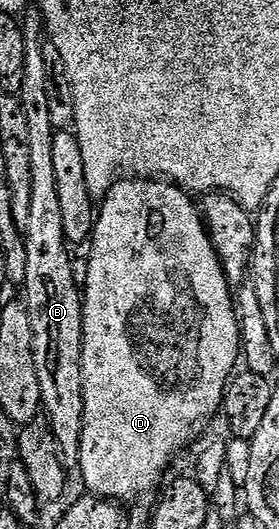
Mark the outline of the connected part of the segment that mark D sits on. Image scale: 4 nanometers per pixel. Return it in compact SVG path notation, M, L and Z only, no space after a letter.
M127 177L119 179L110 186L110 192L106 194L106 198L101 200L100 210L97 212L94 221L94 234L90 236L88 250L90 250L90 260L86 263L86 283L84 279L84 302L82 304L82 380L84 381L84 433L80 441L80 453L78 454L77 470L82 471L82 483L86 486L85 490L89 494L97 495L100 499L108 499L119 505L127 505L126 503L138 503L141 499L146 499L150 494L153 496L159 490L160 484L163 482L162 474L166 471L166 466L174 459L174 454L185 445L189 439L194 439L198 435L198 430L209 421L215 414L219 414L222 406L222 398L226 395L227 386L235 374L236 368L240 363L240 352L242 350L242 342L240 341L240 329L238 328L238 312L236 310L236 299L232 294L232 285L226 280L224 269L220 265L220 257L216 253L216 249L212 245L210 235L206 231L206 221L202 218L202 212L197 202L193 203L191 196L187 194L183 188L177 183L163 181L158 177Z

